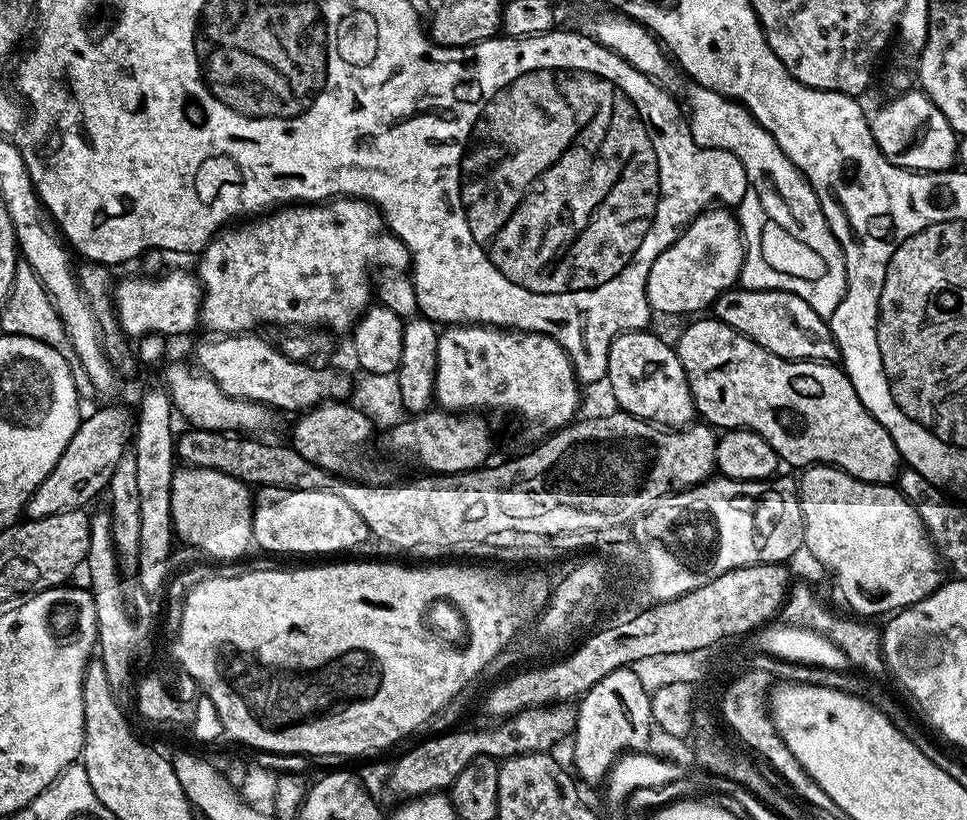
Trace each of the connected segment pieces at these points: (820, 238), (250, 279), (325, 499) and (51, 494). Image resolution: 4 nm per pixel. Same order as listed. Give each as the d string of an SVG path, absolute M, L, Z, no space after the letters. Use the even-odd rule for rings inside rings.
M692 84L689 89L686 112L690 117L694 142L703 148L717 148L734 154L734 158L738 158L746 170L748 193L738 206L740 233L744 236L744 265L740 271L739 287L744 290L777 288L780 292L789 292L802 298L819 316L832 317L848 290L848 279L840 243L834 238L822 214L822 206L810 182L800 173L798 166L794 166L794 162L782 154L772 135L738 101L704 88L701 84Z
M333 198L314 204L305 204L303 202L291 206L280 206L267 214L257 215L247 222L237 223L235 226L225 227L212 237L204 251L199 253L200 272L198 279L200 281L200 290L202 299L200 301L199 323L205 324L212 334L244 334L249 330L256 330L259 324L293 324L296 330L327 330L329 333L344 332L351 333L356 327L357 320L368 311L370 301L374 296L374 280L372 268L382 268L381 270L404 270L412 263L412 255L408 253L407 246L402 243L397 236L388 229L384 222L384 215L380 209L370 200L354 200L351 198Z
M261 488L252 505L252 538L261 553L348 552L370 540L366 522L338 494L326 490Z
M100 408L93 416L85 415L80 421L70 446L62 450L62 458L46 474L46 478L34 490L28 500L27 519L41 520L43 516L53 516L63 512L83 509L100 491L109 487L118 460L129 447L134 436L134 416L124 408Z

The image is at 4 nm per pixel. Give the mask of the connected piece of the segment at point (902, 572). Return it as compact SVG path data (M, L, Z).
M813 464L801 472L804 473L798 476L798 491L804 519L804 548L818 563L825 564L832 571L853 613L864 618L883 617L893 610L916 603L940 587L941 557L920 515L916 513L916 505L908 501L899 487L862 482L840 468L833 468L831 464Z

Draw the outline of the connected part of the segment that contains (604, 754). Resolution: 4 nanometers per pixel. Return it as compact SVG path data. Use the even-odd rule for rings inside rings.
M631 667L614 670L606 674L602 682L598 682L579 697L576 727L570 737L573 764L571 767L581 781L584 779L588 784L596 784L600 780L601 783L623 753L649 747L648 735L651 732L654 732L654 725L649 689L644 689L639 674Z

